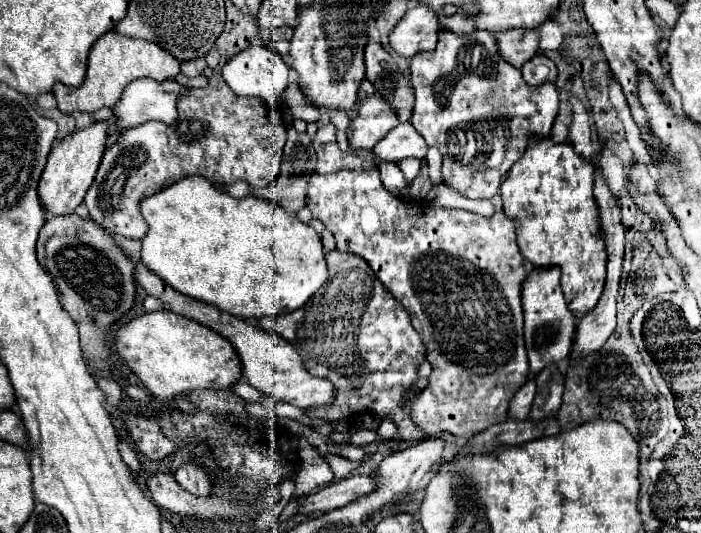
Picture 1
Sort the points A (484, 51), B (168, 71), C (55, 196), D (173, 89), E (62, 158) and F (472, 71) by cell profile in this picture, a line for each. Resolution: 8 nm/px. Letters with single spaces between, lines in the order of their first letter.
A F
B
C E
D

